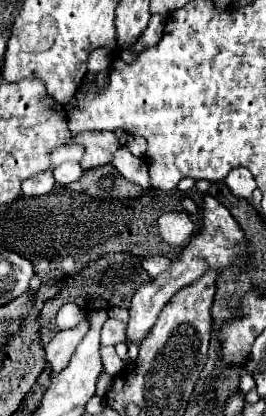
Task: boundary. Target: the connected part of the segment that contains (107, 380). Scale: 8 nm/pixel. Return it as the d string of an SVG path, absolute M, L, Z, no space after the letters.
M103 371L103 373L99 375L99 379L97 379L97 395L99 395L99 397L107 395L109 387L113 387L113 375L109 375L109 373Z

